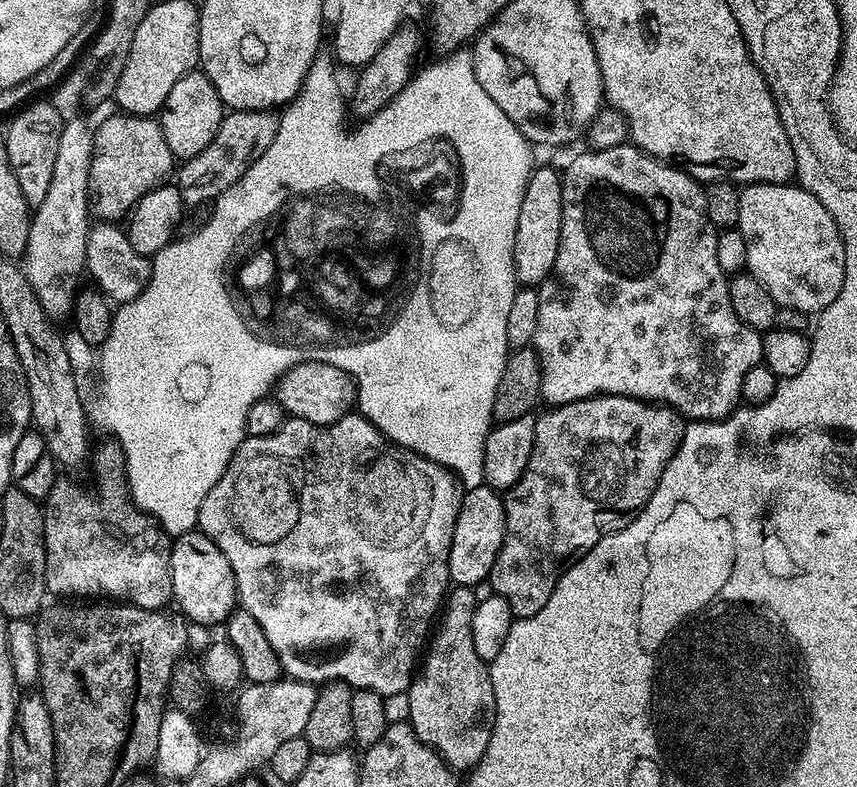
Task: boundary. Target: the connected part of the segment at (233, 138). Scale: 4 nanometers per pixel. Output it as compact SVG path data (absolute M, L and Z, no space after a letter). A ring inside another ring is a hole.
M263 108L262 110L232 110L225 115L224 121L218 126L218 134L210 138L210 146L202 150L198 155L191 156L183 161L178 168L180 180L178 187L180 196L185 205L204 204L215 201L230 186L234 186L244 177L246 170L266 154L270 142L274 142L274 134L278 134L280 117L275 111Z

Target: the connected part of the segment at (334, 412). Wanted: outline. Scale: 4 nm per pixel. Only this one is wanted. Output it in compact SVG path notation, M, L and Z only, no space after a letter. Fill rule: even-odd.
M302 362L276 381L274 399L289 417L315 424L333 424L357 407L356 382L352 375L326 362Z

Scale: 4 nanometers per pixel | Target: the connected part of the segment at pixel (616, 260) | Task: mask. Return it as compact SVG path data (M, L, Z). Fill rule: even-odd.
M631 142L610 150L584 150L581 156L569 162L568 169L563 169L562 179L562 234L558 242L558 258L554 258L551 274L538 288L538 326L532 339L536 357L540 359L541 401L548 406L559 406L591 396L629 396L670 407L692 422L725 420L741 403L742 382L747 372L764 359L764 341L761 333L746 326L746 322L734 314L734 306L730 306L729 277L722 266L718 266L718 229L706 214L701 181L679 166L647 156Z

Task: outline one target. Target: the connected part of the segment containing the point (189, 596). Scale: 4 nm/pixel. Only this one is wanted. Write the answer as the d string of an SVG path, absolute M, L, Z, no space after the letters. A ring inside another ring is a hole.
M193 530L173 539L170 566L173 574L172 595L175 603L180 603L179 611L193 625L223 625L238 604L234 570L230 562L226 562L226 554L218 550L210 537L199 530Z

